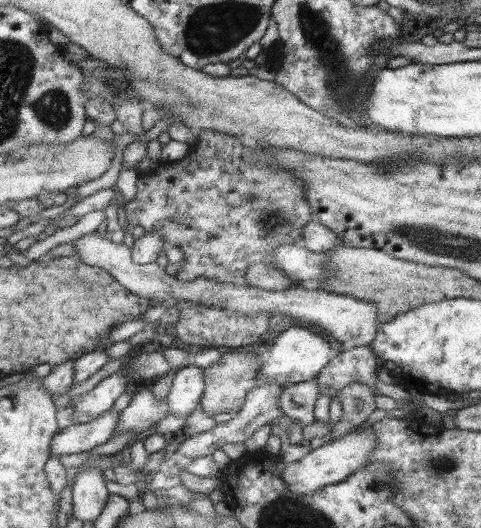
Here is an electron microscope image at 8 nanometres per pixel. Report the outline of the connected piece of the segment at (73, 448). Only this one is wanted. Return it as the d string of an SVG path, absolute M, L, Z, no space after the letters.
M111 411L102 413L86 423L73 424L52 437L49 454L58 455L82 454L110 439L113 426L117 421L117 413Z

